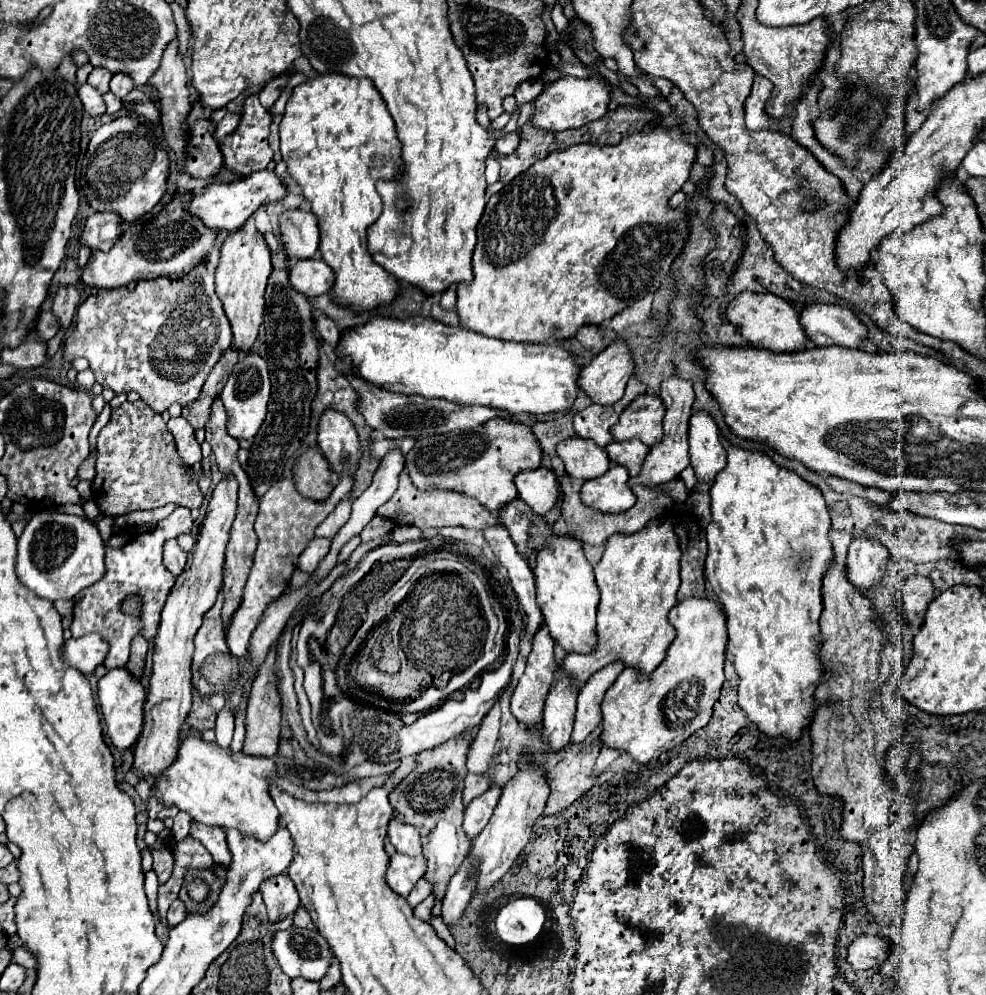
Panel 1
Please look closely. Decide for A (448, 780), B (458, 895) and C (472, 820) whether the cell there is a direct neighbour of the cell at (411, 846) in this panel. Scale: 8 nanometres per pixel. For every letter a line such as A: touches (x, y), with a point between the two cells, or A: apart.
A: touches (413, 826)
B: apart
C: apart

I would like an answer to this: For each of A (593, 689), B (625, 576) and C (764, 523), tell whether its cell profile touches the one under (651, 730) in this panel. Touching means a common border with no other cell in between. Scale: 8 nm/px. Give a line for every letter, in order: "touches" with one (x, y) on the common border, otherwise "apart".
A: touches (603, 695)
B: touches (665, 651)
C: touches (725, 622)

